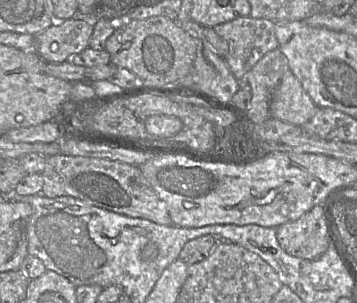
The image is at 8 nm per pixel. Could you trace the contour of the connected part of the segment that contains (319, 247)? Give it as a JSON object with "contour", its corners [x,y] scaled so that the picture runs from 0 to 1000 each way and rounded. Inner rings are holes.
{"contour":[[[885,677],[832,726],[784,743],[773,752],[773,782],[810,842],[854,858],[891,855],[927,799],[913,677]]]}

